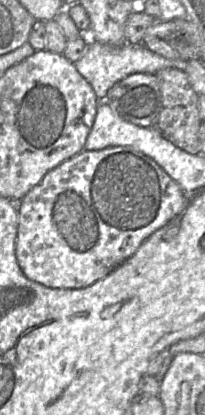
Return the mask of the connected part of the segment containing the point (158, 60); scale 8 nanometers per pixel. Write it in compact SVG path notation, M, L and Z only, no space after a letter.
M89 40L84 55L74 65L87 80L100 101L104 101L109 89L118 81L134 73L156 74L166 68L184 70L189 60L170 60L156 54L141 44L125 42L119 46Z

